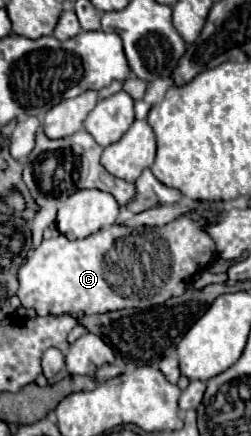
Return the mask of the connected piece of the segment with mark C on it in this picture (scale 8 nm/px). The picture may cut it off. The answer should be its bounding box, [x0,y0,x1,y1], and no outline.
[18,217,216,315]

